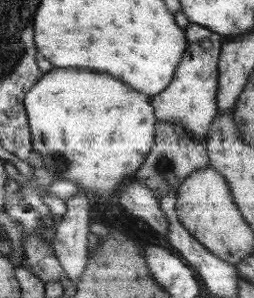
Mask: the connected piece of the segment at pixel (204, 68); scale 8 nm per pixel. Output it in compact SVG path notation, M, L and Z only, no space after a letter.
M191 22L185 29L189 42L186 56L169 88L151 98L152 105L160 122L172 122L184 128L194 140L208 142L212 124L219 113L219 65L225 38L207 27Z

